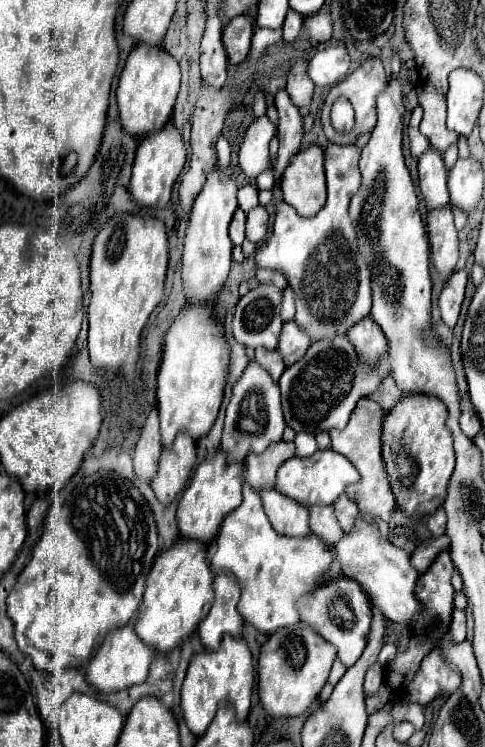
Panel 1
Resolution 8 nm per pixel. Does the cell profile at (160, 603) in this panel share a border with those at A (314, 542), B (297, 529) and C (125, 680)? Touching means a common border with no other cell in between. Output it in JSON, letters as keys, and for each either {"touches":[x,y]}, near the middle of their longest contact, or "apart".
{"A":{"touches":[211,565]},"B":"apart","C":{"touches":[141,638]}}

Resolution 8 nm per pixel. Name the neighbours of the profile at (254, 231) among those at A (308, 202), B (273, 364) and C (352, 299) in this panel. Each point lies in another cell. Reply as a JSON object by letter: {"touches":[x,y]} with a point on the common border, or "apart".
{"A":"apart","B":"apart","C":{"touches":[265,238]}}

